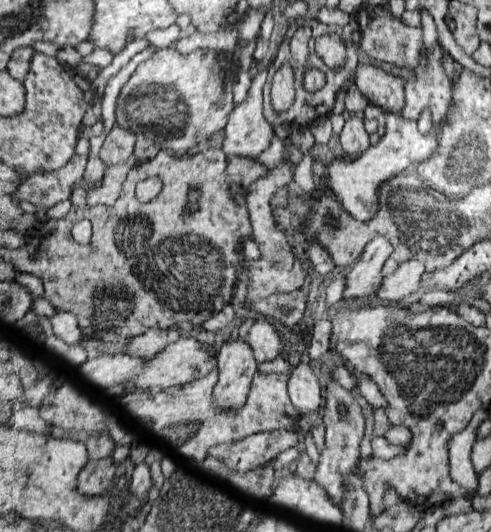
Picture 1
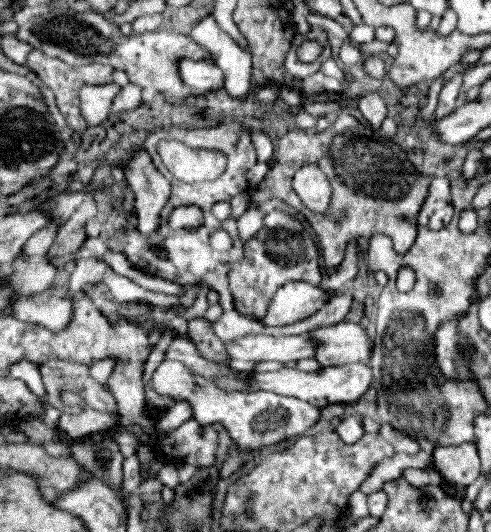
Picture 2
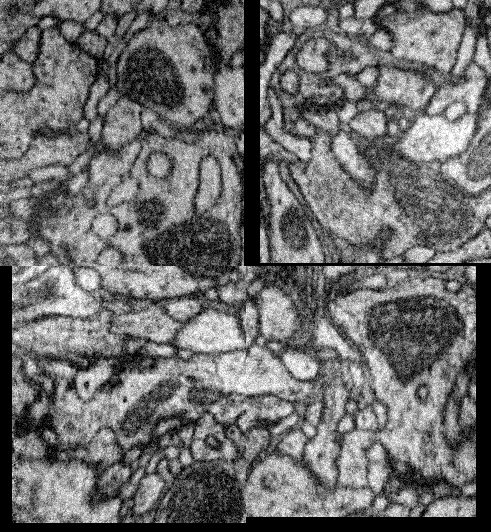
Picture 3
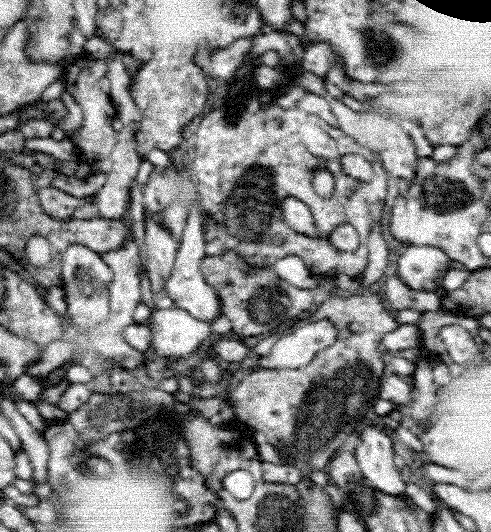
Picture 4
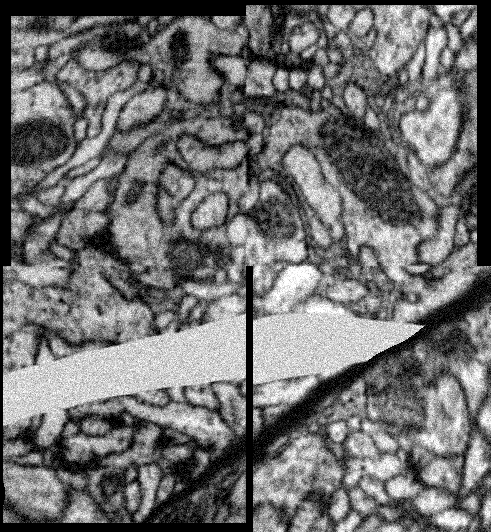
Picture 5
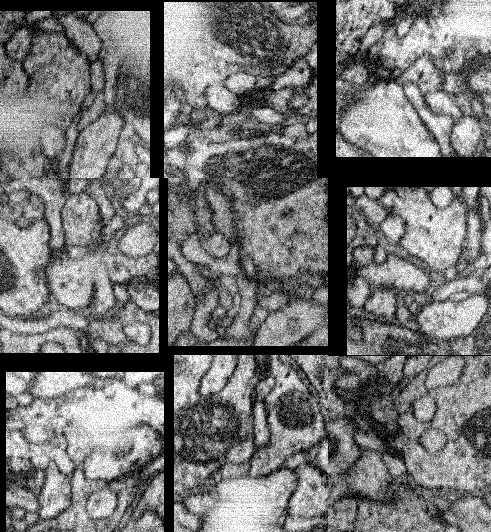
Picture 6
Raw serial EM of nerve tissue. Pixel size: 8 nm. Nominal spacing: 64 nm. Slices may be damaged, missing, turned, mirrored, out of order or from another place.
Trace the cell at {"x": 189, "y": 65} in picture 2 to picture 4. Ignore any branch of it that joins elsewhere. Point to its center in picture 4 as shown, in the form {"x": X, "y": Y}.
{"x": 417, "y": 268}

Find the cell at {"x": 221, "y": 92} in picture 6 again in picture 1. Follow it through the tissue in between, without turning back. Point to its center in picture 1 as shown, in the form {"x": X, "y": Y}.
{"x": 363, "y": 280}

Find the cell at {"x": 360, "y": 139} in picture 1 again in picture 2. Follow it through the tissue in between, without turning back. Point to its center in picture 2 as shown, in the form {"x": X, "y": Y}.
{"x": 374, "y": 109}

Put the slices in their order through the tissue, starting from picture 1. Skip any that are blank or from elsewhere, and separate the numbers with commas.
1, 3, 6, 4, 5, 2

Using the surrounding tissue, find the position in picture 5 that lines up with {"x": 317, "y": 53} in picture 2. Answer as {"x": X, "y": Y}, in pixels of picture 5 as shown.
{"x": 310, "y": 40}

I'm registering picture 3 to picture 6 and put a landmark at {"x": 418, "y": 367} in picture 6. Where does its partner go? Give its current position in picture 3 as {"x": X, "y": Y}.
{"x": 101, "y": 187}

